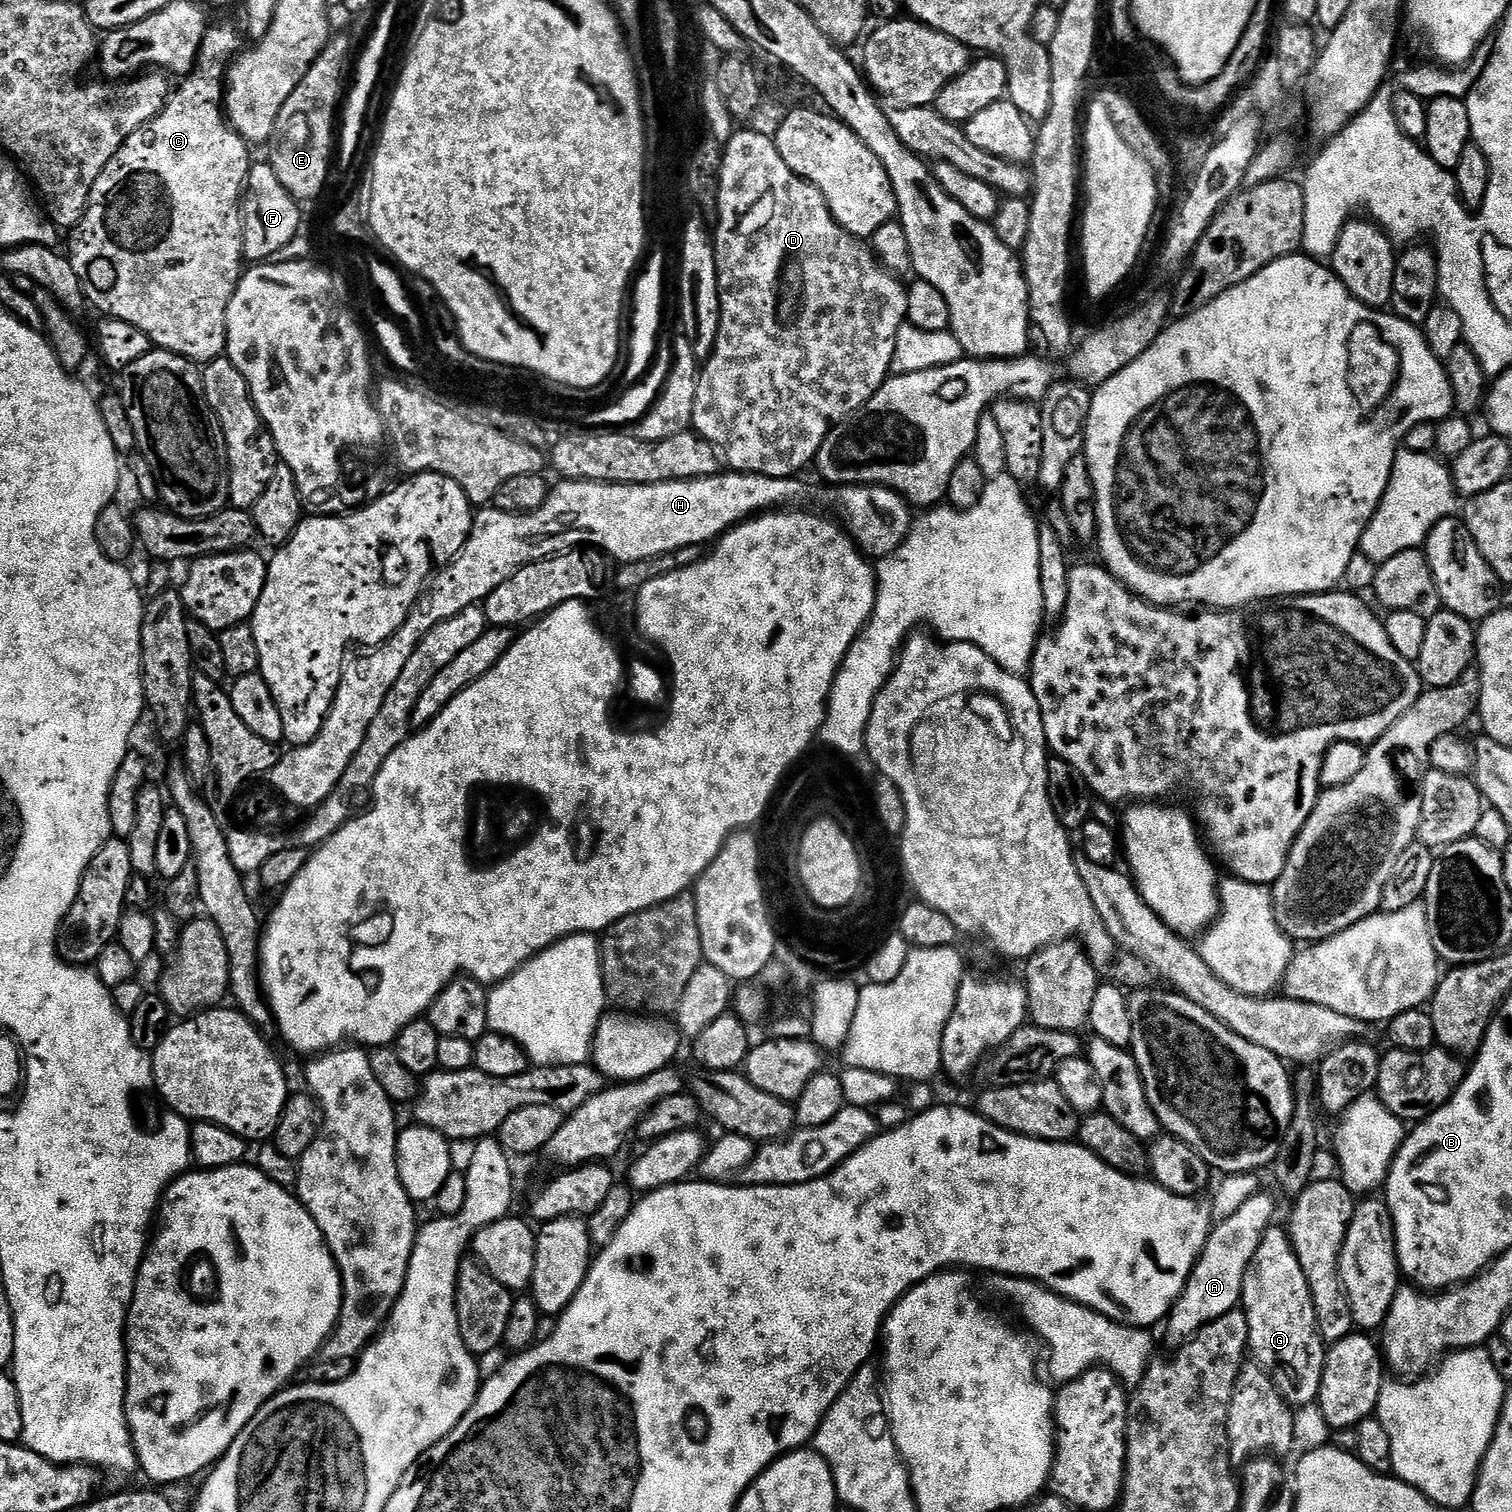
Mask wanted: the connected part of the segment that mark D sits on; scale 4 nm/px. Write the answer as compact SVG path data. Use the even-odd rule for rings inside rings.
M737 130L733 132L730 142L723 145L724 161L722 162L722 170L720 171L720 193L718 194L718 215L714 221L714 247L716 250L716 273L718 274L718 286L720 287L720 325L718 326L718 338L714 342L714 350L712 355L707 360L703 361L702 367L699 369L700 377L698 378L698 390L694 398L694 414L692 415L692 423L695 431L699 432L705 440L716 447L726 461L727 467L733 472L749 472L750 474L766 474L770 478L786 478L787 476L796 476L804 467L811 465L815 461L818 450L822 446L822 442L826 438L826 434L832 428L832 425L840 423L846 417L857 412L863 404L870 402L870 398L874 398L874 394L883 386L885 380L888 379L892 372L892 359L894 358L894 346L898 342L898 330L908 318L906 310L906 298L908 290L903 280L899 275L887 272L882 267L880 261L876 258L876 253L861 237L851 236L842 225L837 222L830 214L830 210L826 206L826 198L822 198L822 194L810 182L806 182L798 174L794 174L794 170L790 170L790 166L786 166L786 162L782 162L782 154L778 154L776 149L776 141L771 135L763 136L760 132L743 132Z

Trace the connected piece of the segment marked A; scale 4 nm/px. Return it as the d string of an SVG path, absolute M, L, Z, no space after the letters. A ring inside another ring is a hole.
M1258 1191L1255 1196L1243 1202L1230 1218L1219 1221L1213 1227L1202 1254L1192 1267L1182 1294L1166 1317L1168 1340L1172 1346L1187 1344L1200 1329L1213 1324L1222 1318L1222 1314L1233 1311L1240 1304L1244 1275L1254 1258L1254 1250L1258 1250L1258 1242L1273 1223L1272 1215L1276 1212L1275 1202L1264 1192Z

